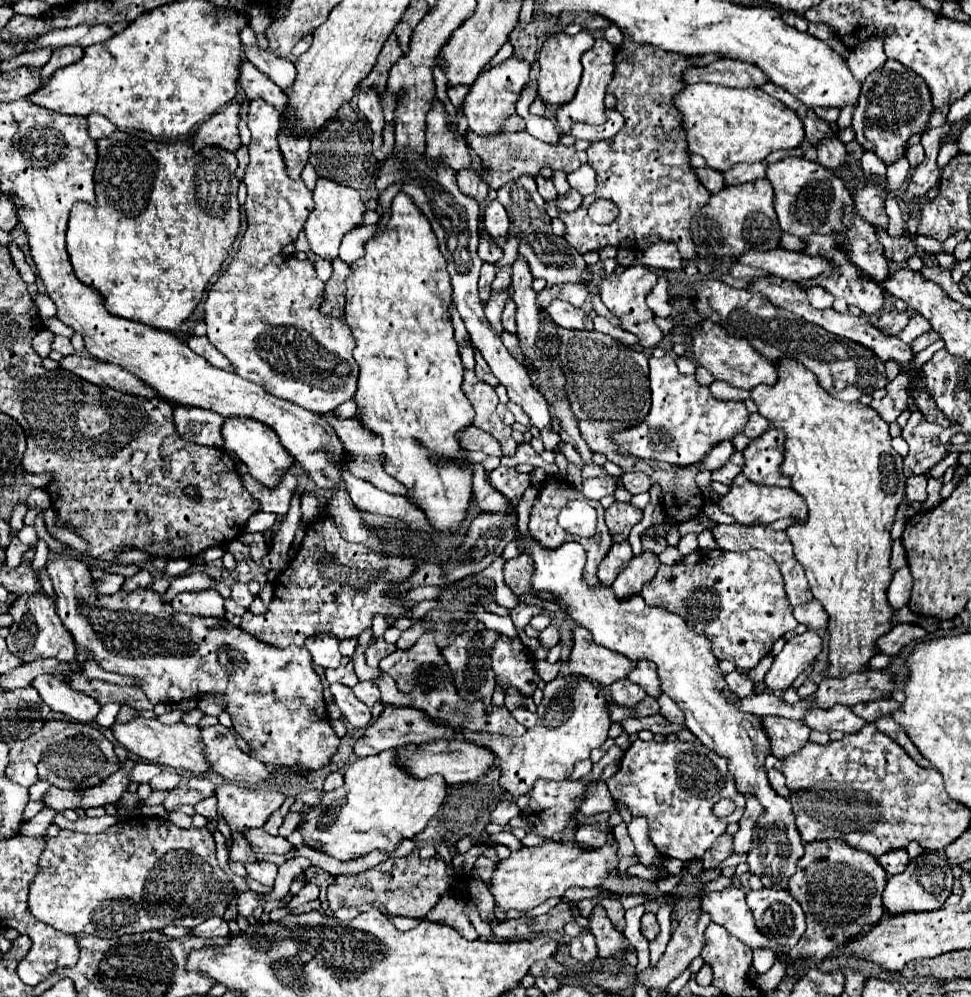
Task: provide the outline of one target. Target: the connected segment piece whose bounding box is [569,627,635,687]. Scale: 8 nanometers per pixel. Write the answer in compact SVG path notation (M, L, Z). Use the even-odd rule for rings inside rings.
M575 627L569 669L601 687L609 687L611 683L625 679L635 669L635 663L629 663L623 655L593 643L593 637L585 627Z

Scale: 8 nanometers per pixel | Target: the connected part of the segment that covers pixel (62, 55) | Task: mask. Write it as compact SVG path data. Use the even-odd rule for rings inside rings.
M67 45L67 47L53 49L51 59L41 69L41 81L49 79L49 75L53 75L53 71L57 71L61 67L67 67L69 63L75 63L75 59L81 59L81 57L83 57L83 49L77 47L77 45Z

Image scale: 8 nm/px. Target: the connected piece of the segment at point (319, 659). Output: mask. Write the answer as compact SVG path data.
M317 631L307 643L305 649L313 655L313 663L323 667L323 669L333 669L339 667L341 653L339 653L339 637L327 633L327 631Z

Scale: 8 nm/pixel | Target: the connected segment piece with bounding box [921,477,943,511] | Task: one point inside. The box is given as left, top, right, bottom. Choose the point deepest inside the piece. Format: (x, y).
(934, 486)

